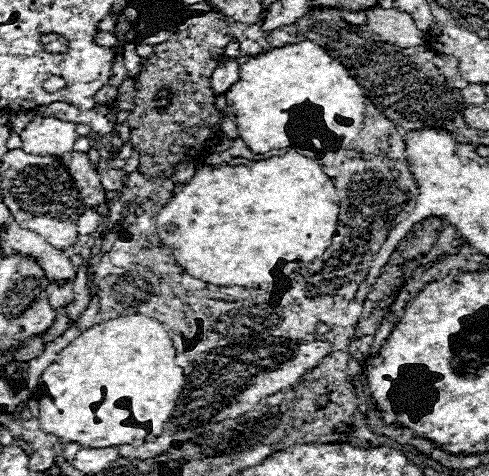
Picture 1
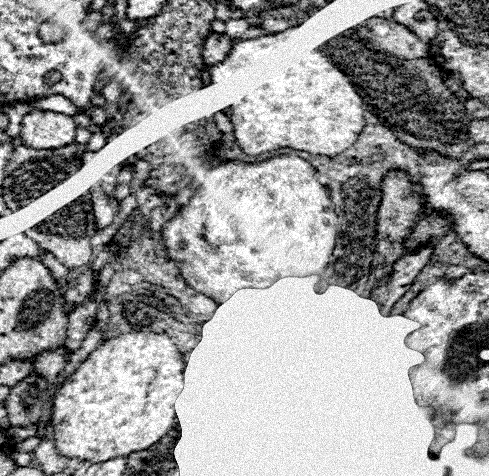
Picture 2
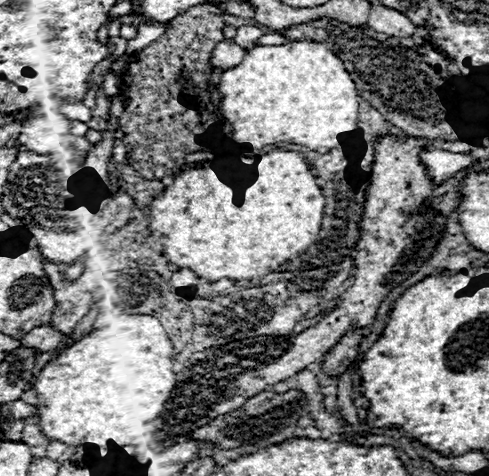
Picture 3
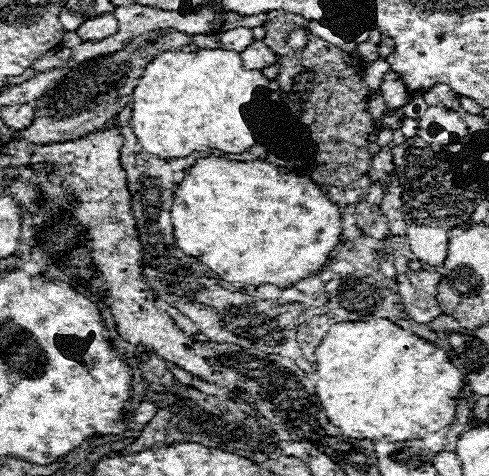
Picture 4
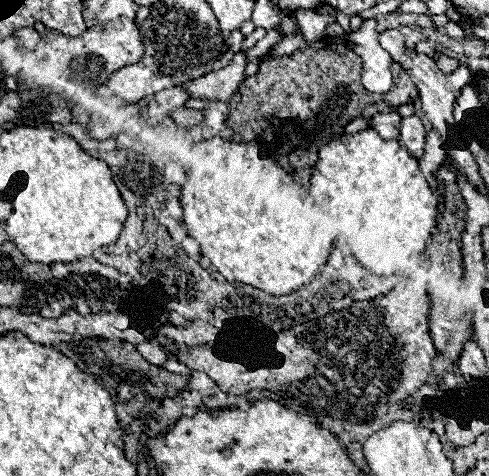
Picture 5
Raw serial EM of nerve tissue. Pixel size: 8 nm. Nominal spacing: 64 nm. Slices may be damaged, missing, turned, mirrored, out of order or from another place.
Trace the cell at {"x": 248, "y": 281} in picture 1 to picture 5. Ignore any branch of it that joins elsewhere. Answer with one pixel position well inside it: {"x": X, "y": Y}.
{"x": 252, "y": 218}

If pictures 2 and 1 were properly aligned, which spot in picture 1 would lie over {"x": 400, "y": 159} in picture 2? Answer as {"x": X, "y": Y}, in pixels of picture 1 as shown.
{"x": 397, "y": 149}

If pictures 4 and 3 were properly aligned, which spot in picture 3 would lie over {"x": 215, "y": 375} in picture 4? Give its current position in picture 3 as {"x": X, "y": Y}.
{"x": 272, "y": 369}

